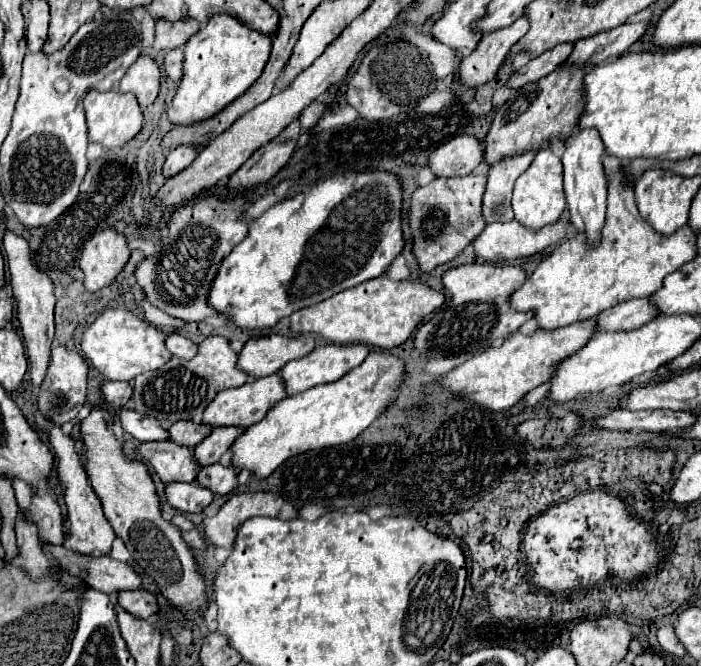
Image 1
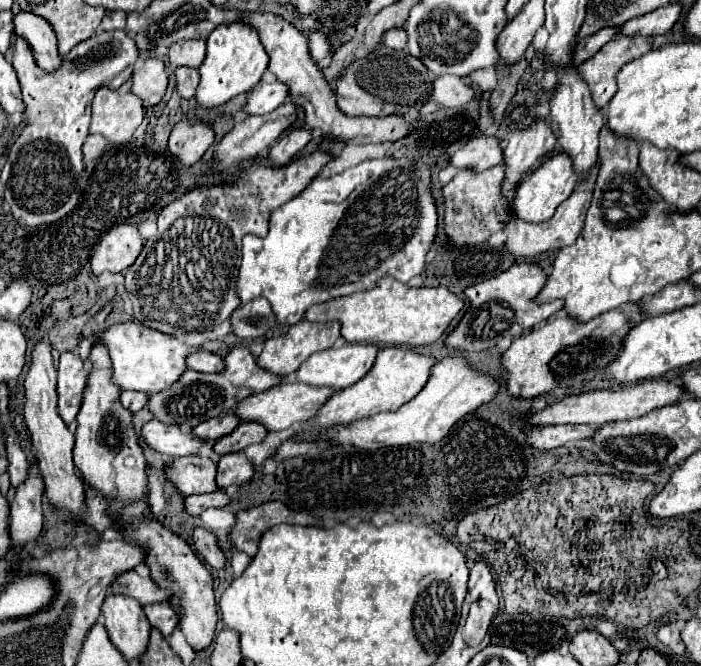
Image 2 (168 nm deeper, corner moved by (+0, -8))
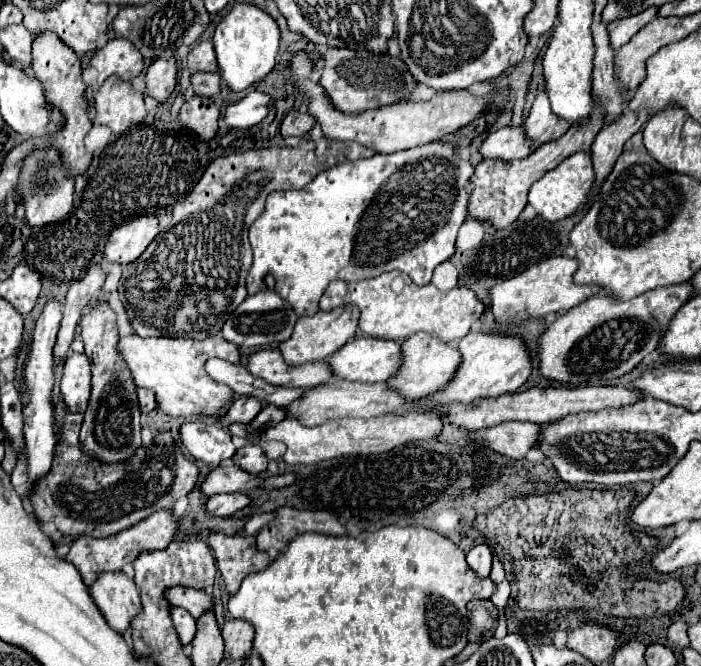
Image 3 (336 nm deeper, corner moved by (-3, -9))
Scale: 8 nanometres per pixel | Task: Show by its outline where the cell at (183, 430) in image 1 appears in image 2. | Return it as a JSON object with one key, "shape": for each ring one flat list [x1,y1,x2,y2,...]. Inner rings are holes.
{"shape":[[226,413,220,419,208,419,208,421,200,423,198,427,192,429,192,435,196,435,202,441,216,441,216,439,228,435,236,425,238,425,236,415]]}

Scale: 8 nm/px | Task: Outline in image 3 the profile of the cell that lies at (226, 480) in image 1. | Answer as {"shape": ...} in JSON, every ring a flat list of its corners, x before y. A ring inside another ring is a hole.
{"shape":[[247,444,239,448,233,456,233,462,249,474,261,474,267,468,267,456,259,444]]}

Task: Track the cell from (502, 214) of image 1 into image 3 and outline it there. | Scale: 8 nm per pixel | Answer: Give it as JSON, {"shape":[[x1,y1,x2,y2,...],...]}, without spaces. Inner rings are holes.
{"shape":[[543,90,537,94,523,128,525,128,525,134,533,140,533,144,539,144,539,142,543,144,543,142,561,138,569,130,569,124,567,120,559,120,559,116,551,112,547,92]]}

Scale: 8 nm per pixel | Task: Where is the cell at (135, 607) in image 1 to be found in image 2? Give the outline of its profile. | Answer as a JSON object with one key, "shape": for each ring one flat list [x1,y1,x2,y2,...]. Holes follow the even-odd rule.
{"shape":[[152,603,152,605,146,605,144,607,144,613,146,613,150,625,154,629,158,629,164,637,168,637,172,633,172,629,176,627,176,623,178,623,178,617,176,617,174,609,168,603]]}

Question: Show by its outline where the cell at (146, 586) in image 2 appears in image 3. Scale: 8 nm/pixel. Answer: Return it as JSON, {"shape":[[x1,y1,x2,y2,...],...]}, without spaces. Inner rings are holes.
{"shape":[[183,586,171,588,171,590,167,590,167,600,173,606,185,608,195,620,215,608,213,594,209,594,205,590,195,590,195,588,183,588]]}

